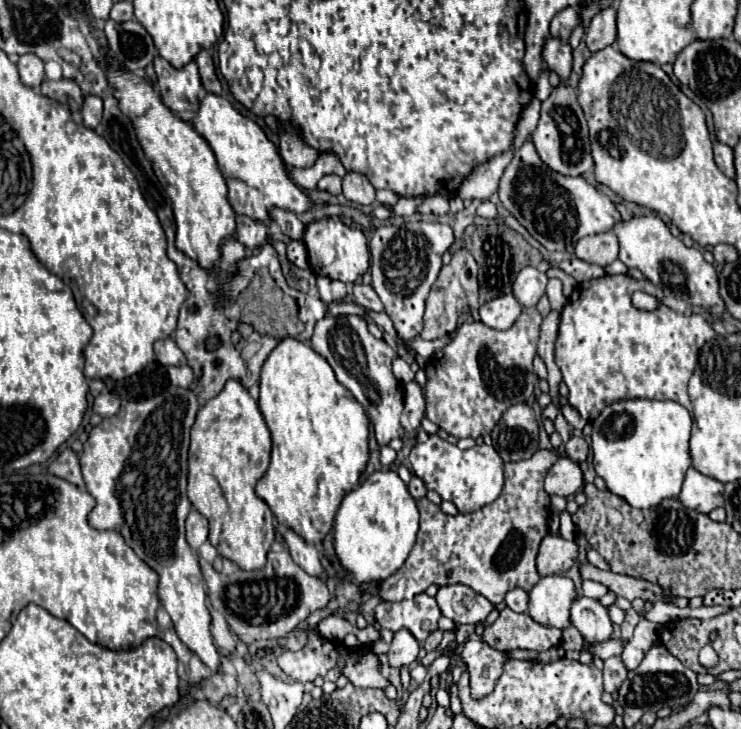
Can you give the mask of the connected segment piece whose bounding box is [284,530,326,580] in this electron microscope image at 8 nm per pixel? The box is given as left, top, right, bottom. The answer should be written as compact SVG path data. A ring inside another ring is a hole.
M286 530L284 534L284 540L286 540L286 546L294 558L294 562L304 568L308 574L312 576L320 576L326 580L326 574L322 570L322 564L320 564L320 558L318 558L318 552L312 544L308 544L302 536L298 536L294 530Z

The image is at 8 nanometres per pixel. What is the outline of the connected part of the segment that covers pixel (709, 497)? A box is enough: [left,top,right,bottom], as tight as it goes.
[678,468,724,514]

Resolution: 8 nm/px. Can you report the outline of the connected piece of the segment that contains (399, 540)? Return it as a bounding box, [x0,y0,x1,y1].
[334,470,418,584]

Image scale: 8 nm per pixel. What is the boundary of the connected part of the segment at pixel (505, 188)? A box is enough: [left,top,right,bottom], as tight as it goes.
[498,140,620,252]

